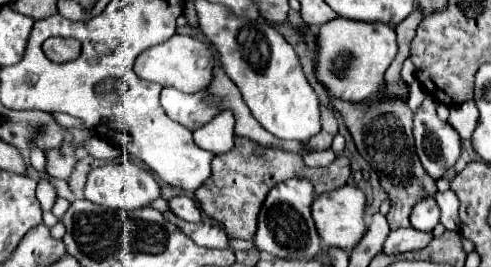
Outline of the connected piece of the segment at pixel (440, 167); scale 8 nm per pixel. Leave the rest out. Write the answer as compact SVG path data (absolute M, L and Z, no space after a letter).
M427 96L413 116L413 136L417 156L431 178L441 178L447 168L453 168L461 152L461 138L447 122L437 118L439 102Z

